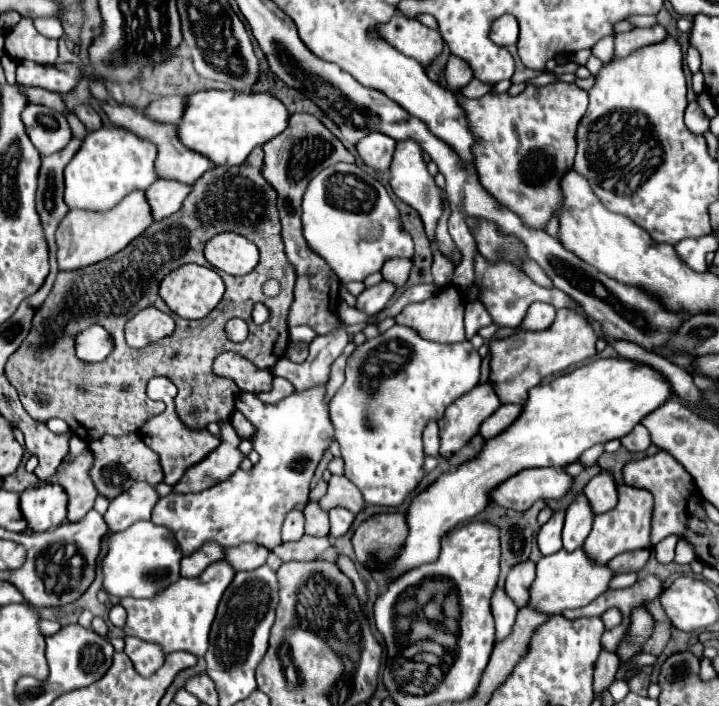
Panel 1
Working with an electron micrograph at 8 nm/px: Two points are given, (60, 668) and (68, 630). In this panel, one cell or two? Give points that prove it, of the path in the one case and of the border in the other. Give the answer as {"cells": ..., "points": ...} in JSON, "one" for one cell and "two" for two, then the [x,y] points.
{"cells":"one","points":[[61,649]]}

